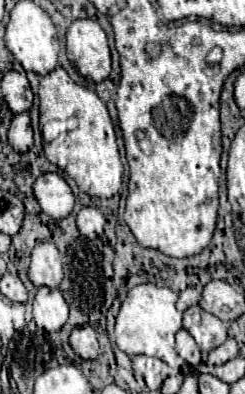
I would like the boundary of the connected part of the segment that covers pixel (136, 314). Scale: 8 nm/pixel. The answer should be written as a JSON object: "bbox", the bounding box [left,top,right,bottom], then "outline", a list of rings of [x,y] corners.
{"bbox":[115,285,184,369],"outline":[[[137,285],[127,293],[127,299],[123,301],[117,325],[115,325],[115,343],[121,351],[125,351],[129,357],[135,355],[149,355],[165,361],[167,365],[179,369],[183,365],[183,359],[175,353],[175,333],[181,329],[181,318],[184,311],[175,309],[177,293],[169,287],[155,287],[155,285]]]}

